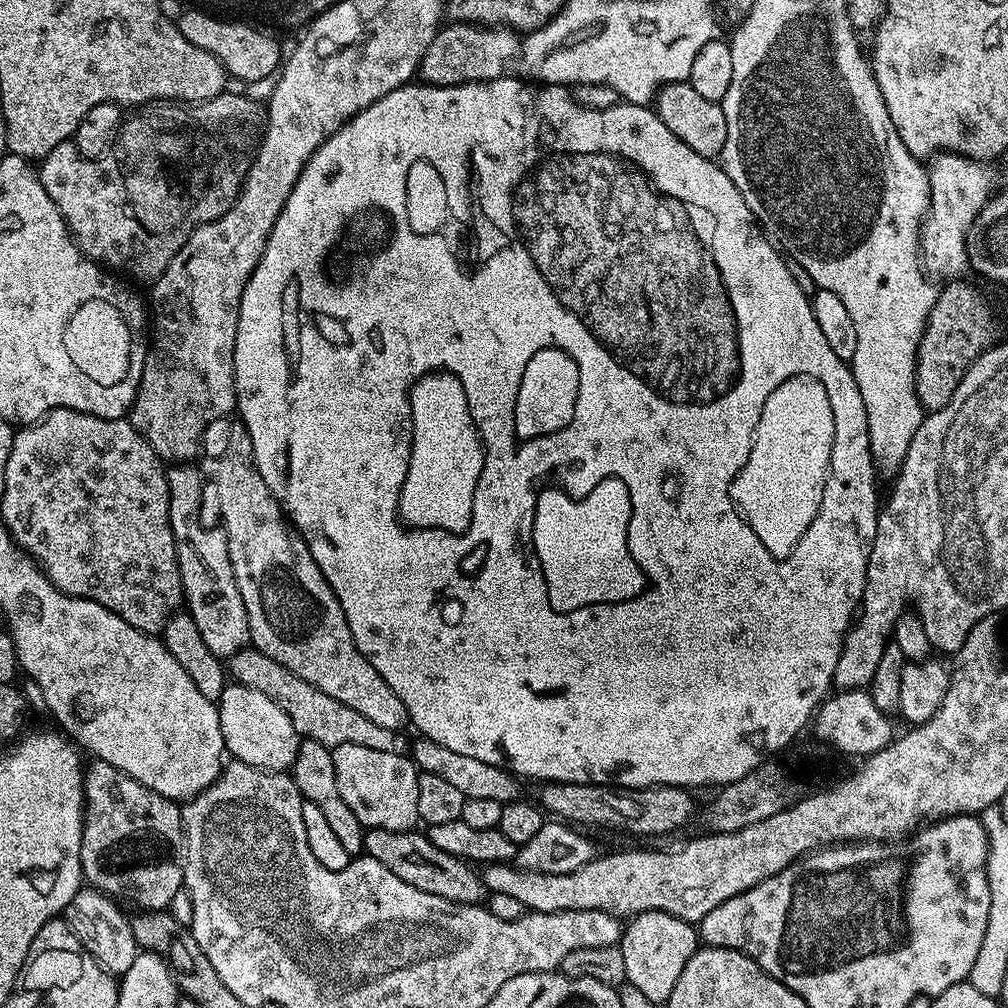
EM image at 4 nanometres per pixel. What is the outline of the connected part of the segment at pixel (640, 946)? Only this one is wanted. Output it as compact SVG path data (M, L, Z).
M640 912L623 925L618 947L626 965L627 983L638 986L653 1006L664 1006L670 994L674 994L674 986L682 970L686 970L686 962L690 962L698 950L698 932L689 921L674 914Z

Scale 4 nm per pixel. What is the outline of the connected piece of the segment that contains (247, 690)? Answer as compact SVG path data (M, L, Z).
M235 682L225 683L218 701L220 725L225 753L233 760L246 762L246 766L261 768L267 772L288 772L298 754L301 736L294 730L294 722L278 706L278 702L266 698L259 690Z

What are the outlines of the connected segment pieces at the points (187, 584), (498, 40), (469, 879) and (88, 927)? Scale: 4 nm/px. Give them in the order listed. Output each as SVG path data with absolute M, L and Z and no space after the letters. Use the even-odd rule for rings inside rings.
M176 462L167 469L168 493L170 494L170 530L174 534L176 543L176 557L178 570L184 587L184 600L186 611L194 618L198 630L205 640L206 646L215 656L227 658L233 656L238 650L249 647L250 622L246 614L246 602L242 602L242 594L238 590L238 582L234 578L234 566L230 562L228 553L228 535L223 527L207 528L204 525L204 516L200 511L204 508L204 480L200 472L188 462Z
M449 23L436 32L434 42L430 44L418 69L419 79L426 84L445 88L448 85L484 83L488 80L501 79L510 64L519 59L521 39L513 29L485 28L483 25Z
M369 828L364 834L364 852L382 862L390 874L402 878L402 882L410 882L410 886L418 890L426 890L426 894L438 894L438 898L459 904L480 904L485 899L486 889L481 875L454 854L438 850L438 846L434 846L434 842L430 842L423 831L391 832Z
M81 886L74 894L74 898L70 898L62 913L63 919L67 920L78 942L82 942L84 951L89 952L97 964L117 978L124 976L126 970L130 970L138 951L132 920L124 917L124 912L119 907L123 908L113 897L99 892L97 888Z

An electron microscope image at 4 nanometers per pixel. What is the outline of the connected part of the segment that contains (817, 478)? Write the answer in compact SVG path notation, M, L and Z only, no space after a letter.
M795 376L786 382L782 382L782 386L775 388L770 394L770 398L766 398L766 402L762 406L760 417L756 423L756 433L752 435L750 441L750 447L752 447L752 449L750 449L749 452L747 449L740 466L740 472L732 483L732 500L736 503L743 523L750 530L754 530L754 534L758 534L758 542L762 542L762 546L766 546L766 550L770 550L770 554L775 560L784 560L786 557L792 555L792 552L802 538L802 534L806 534L810 522L814 522L816 512L820 509L820 503L824 497L824 483L828 480L828 467L832 465L833 442L834 410L830 410L830 398L826 394L826 386L822 386L822 382L818 382L809 376Z

